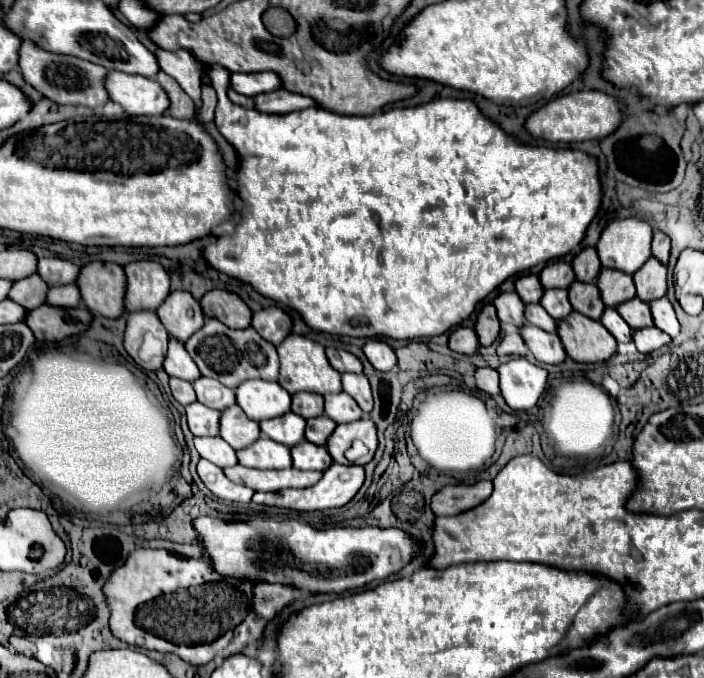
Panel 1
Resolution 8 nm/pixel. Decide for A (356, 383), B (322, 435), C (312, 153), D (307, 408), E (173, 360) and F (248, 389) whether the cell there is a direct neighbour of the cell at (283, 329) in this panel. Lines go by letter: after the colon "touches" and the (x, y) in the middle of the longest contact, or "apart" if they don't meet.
A: apart
B: apart
C: touches (283, 306)
D: apart
E: apart
F: apart

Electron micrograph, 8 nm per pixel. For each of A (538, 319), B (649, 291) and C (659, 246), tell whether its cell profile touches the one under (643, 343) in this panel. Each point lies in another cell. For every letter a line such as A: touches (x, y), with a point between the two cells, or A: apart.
A: apart
B: apart
C: apart

